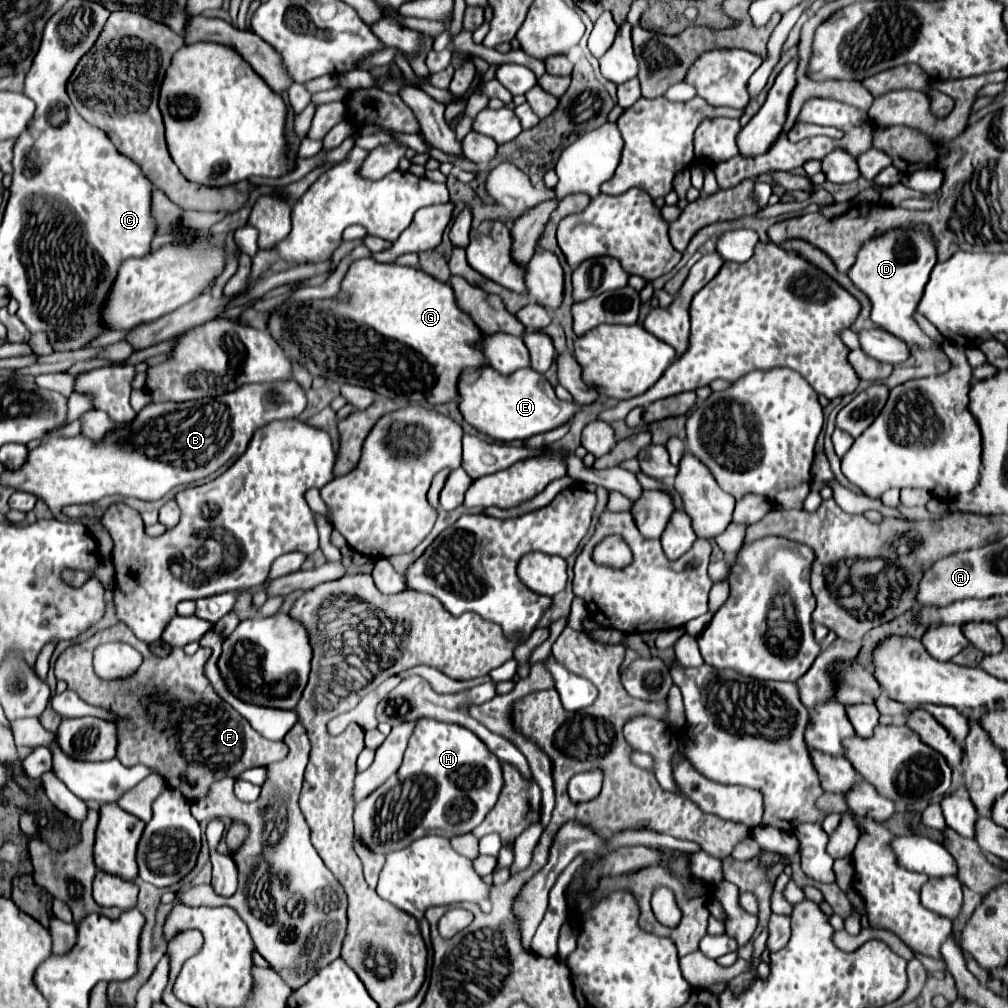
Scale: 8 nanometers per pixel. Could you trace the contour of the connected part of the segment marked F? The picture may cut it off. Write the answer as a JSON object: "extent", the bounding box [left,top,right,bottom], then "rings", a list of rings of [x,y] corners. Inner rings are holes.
{"extent":[55,624,287,802],"rings":[[[115,624],[107,630],[97,632],[89,640],[67,648],[55,662],[55,678],[67,682],[67,690],[73,690],[75,694],[79,694],[79,698],[83,702],[99,706],[99,708],[107,708],[109,712],[113,712],[117,716],[117,720],[115,720],[117,758],[123,766],[135,766],[137,762],[145,764],[155,774],[165,778],[167,786],[179,790],[189,802],[195,802],[199,798],[209,796],[211,784],[215,780],[221,780],[227,776],[233,780],[239,780],[239,774],[249,768],[267,766],[271,762],[277,762],[275,746],[279,746],[279,760],[283,760],[287,756],[287,746],[283,742],[271,742],[271,740],[263,738],[261,734],[257,734],[251,728],[251,724],[247,724],[247,720],[243,720],[243,716],[239,716],[235,712],[235,708],[231,708],[231,704],[227,704],[211,688],[211,682],[205,678],[205,664],[207,664],[209,656],[211,656],[211,648],[199,648],[193,656],[187,656],[181,648],[171,648],[169,656],[165,656],[165,658],[155,656],[149,650],[149,644],[139,640],[127,628],[127,624]],[[105,642],[131,642],[131,646],[143,654],[143,664],[139,666],[139,670],[127,678],[101,680],[91,666],[91,658],[93,658],[93,650]]]}

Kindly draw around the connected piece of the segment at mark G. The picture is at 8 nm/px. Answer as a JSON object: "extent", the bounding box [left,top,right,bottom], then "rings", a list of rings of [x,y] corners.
{"extent":[269,258,489,404],"rings":[[[373,258],[355,260],[343,282],[341,290],[351,294],[349,304],[333,300],[309,300],[303,304],[289,304],[277,308],[269,318],[269,332],[281,344],[289,360],[303,364],[311,376],[325,376],[339,384],[357,384],[375,390],[395,402],[417,404],[447,404],[459,398],[457,380],[465,368],[489,366],[483,356],[483,332],[467,314],[457,306],[453,288],[435,276],[399,264],[381,264]]]}

